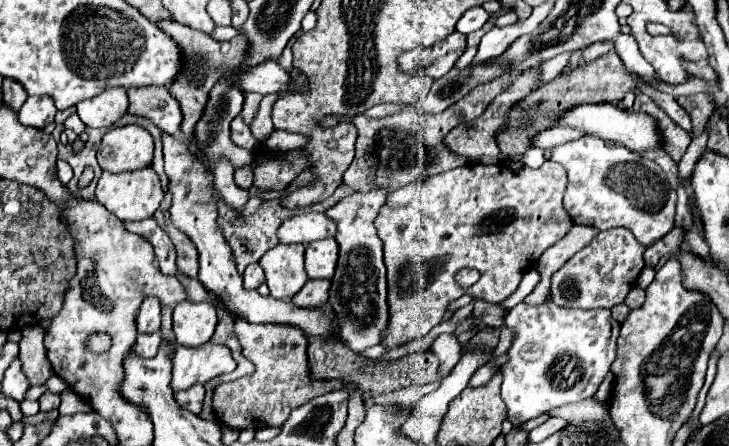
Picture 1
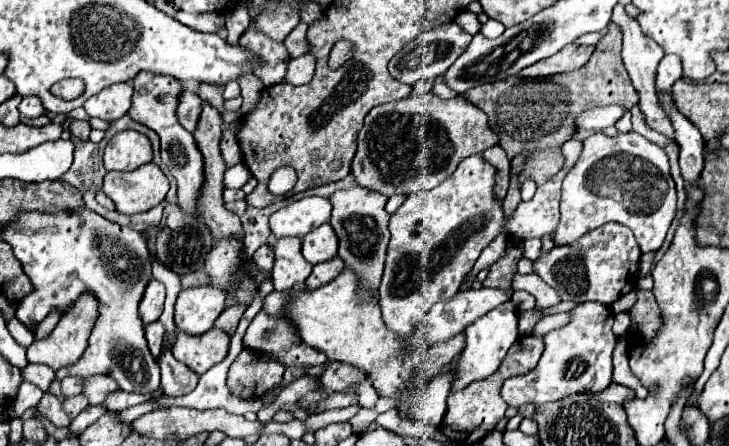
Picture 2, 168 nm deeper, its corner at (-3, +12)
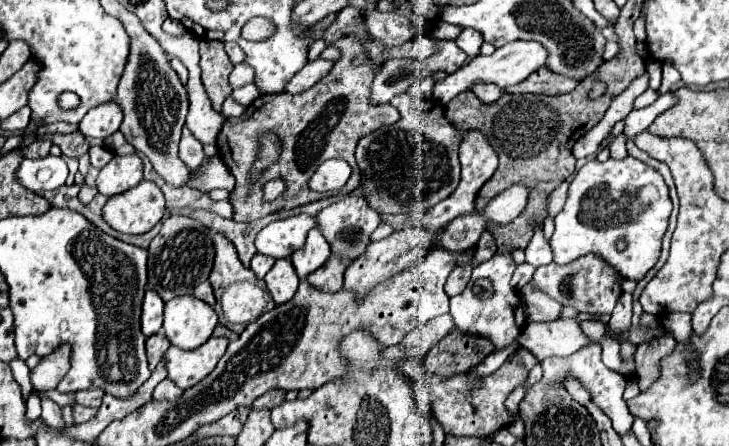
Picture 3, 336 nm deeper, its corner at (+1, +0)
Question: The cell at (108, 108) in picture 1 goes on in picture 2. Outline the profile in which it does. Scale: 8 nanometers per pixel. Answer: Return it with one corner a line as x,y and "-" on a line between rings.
117,82
111,84
109,88
103,88
101,92
93,94
83,108
87,110
89,116
101,118
101,120
117,120
123,114
127,114
127,110
131,108
131,96
133,96
133,86
127,82

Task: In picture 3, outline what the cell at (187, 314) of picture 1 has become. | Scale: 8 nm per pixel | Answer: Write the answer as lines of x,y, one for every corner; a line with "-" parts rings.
193,296
173,298
165,304
163,332
181,350
195,350
209,340
217,326
215,310

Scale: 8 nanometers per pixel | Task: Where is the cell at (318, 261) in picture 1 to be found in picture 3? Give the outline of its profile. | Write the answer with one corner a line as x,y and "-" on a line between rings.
313,228
307,236
305,246
301,250
295,250
289,256
289,260
291,260
297,276
305,278
311,272
315,272
317,268
321,268
329,256
331,256
329,242
325,240
325,236
317,228

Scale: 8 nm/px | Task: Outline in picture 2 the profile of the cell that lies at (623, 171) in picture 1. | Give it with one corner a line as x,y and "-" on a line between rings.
633,130
619,132
613,138
595,132
583,140
579,160
563,180
561,222
553,238
557,246
563,246
605,222
619,222
633,230
643,252
659,250
675,212
677,190
669,174
667,154

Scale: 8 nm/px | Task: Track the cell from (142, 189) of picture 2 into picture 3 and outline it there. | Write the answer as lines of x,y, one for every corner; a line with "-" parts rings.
147,180
123,194
109,198
103,206
105,222
123,234
145,234
163,218
163,214
163,192

